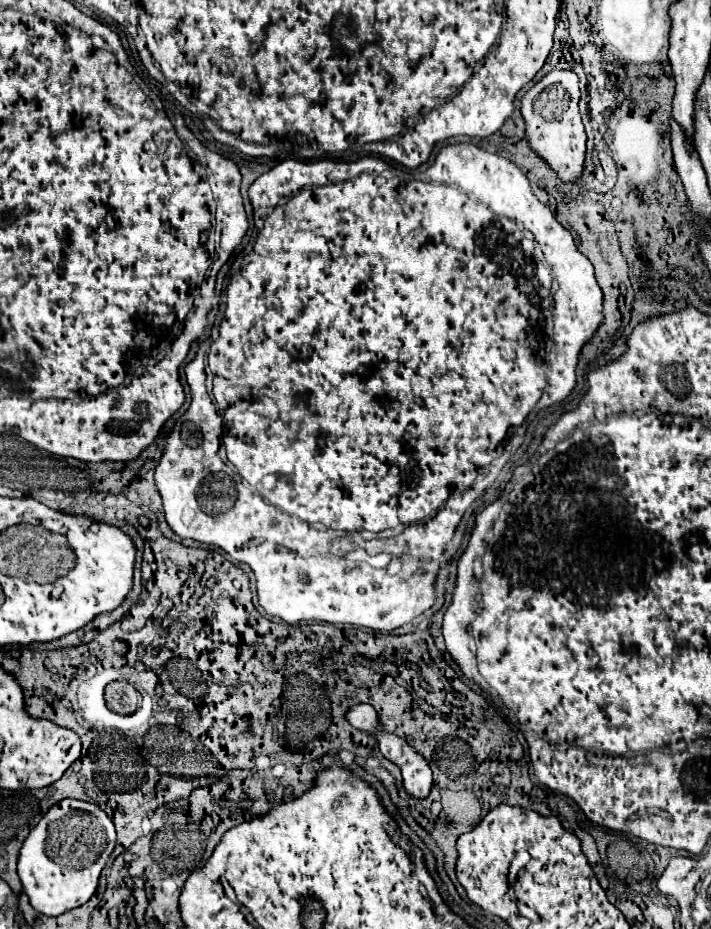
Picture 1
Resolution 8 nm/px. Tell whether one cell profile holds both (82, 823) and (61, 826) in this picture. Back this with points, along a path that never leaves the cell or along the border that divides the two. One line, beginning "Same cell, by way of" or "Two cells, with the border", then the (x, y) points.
Same cell, by way of (72, 832)

